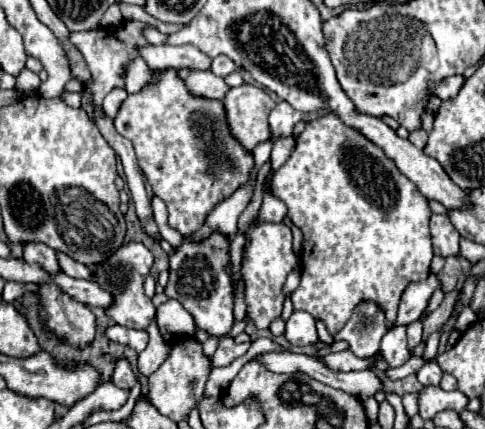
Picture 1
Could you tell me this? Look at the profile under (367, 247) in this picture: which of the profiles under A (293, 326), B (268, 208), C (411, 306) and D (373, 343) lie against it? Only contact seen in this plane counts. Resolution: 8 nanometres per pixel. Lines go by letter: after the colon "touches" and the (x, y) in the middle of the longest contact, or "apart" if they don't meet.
A: touches (306, 311)
B: touches (279, 199)
C: touches (403, 292)
D: touches (373, 303)

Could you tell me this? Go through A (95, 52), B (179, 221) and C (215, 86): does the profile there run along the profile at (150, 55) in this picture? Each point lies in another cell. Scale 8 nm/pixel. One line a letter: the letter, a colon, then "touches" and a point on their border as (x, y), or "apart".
A: touches (141, 48)
B: touches (167, 68)
C: touches (196, 70)

